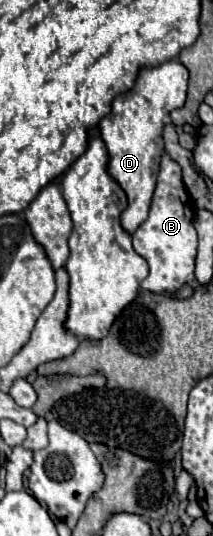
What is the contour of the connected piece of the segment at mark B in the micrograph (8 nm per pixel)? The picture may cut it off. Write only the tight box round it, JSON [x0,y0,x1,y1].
[133,155,197,293]

